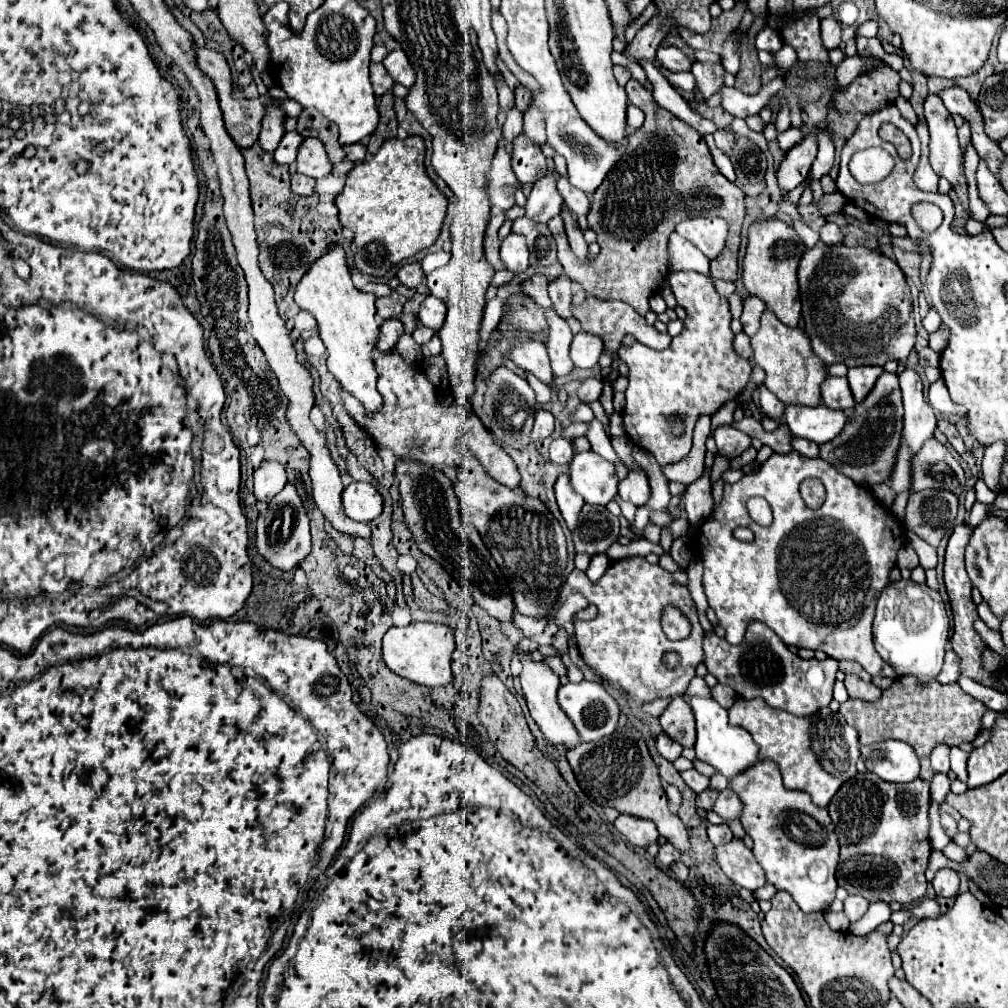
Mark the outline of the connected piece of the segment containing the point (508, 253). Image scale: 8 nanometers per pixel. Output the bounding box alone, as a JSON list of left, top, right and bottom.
[501,234,529,274]

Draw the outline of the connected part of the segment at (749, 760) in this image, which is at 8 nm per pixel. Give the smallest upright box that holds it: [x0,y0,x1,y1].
[689,696,759,778]

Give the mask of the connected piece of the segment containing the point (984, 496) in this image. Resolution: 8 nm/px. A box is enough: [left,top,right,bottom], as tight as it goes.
[975,479,997,504]

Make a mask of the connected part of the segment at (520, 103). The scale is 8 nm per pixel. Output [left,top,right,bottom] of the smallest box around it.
[515,86,529,112]

